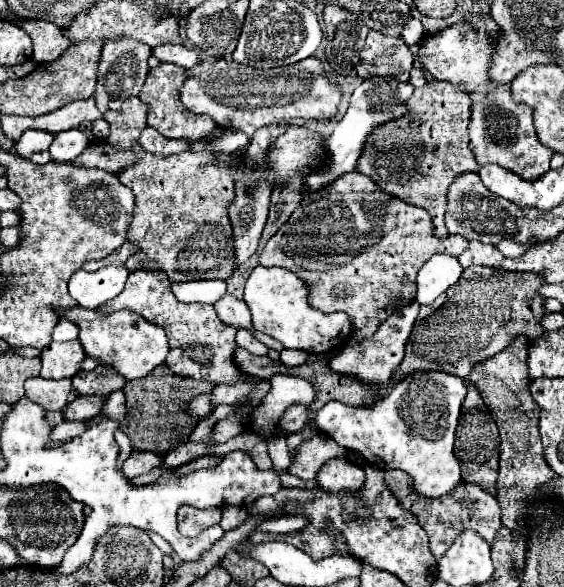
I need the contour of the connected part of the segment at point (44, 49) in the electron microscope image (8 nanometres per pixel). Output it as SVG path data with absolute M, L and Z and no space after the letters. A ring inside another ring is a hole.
M20 21L22 29L30 35L34 53L32 59L36 63L50 63L56 61L66 49L70 49L72 41L68 41L60 27L48 23L48 21Z

